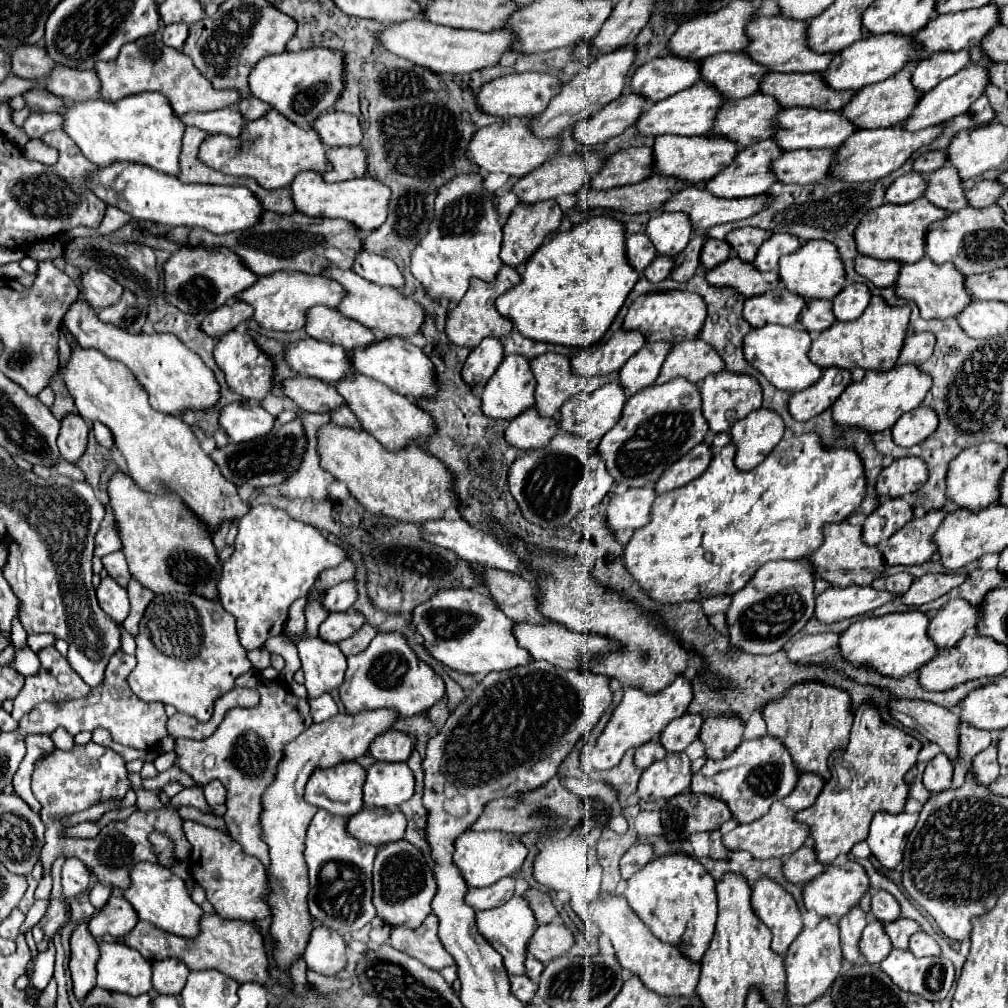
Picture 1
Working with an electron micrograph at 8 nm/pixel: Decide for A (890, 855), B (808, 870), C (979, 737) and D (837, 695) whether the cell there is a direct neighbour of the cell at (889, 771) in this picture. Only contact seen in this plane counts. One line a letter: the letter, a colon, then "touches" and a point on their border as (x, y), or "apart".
A: touches (876, 813)
B: touches (816, 857)
C: apart
D: touches (839, 749)

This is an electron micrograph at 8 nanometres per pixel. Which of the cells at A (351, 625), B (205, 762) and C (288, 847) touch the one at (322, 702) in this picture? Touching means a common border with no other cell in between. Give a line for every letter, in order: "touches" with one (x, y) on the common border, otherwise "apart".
A: apart
B: touches (309, 711)
C: touches (326, 719)

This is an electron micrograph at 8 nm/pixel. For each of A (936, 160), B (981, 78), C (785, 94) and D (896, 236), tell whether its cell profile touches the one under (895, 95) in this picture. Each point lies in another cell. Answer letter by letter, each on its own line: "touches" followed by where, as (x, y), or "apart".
A: apart
B: touches (912, 109)
C: touches (847, 102)
D: apart

